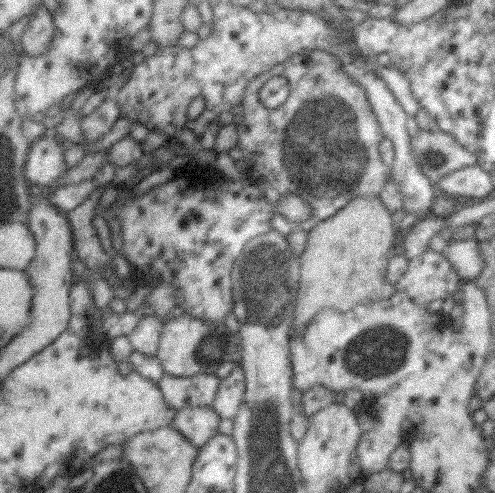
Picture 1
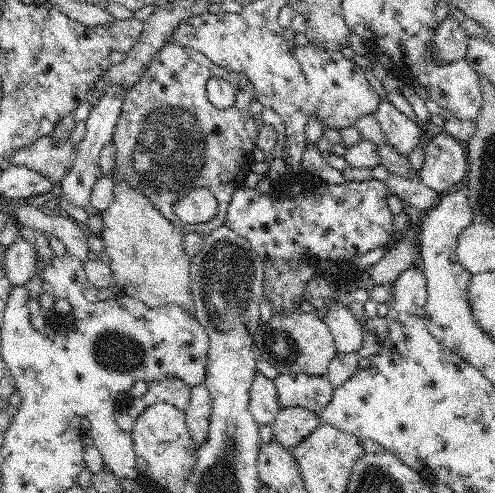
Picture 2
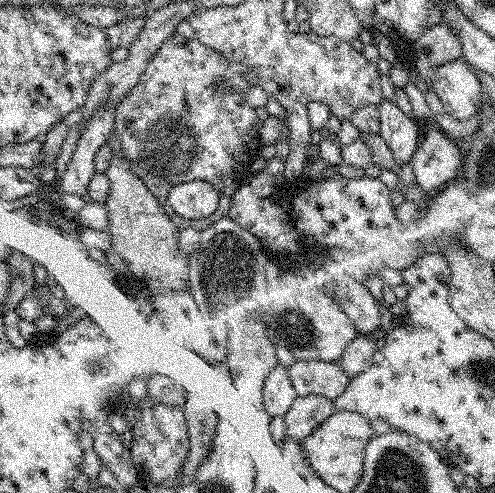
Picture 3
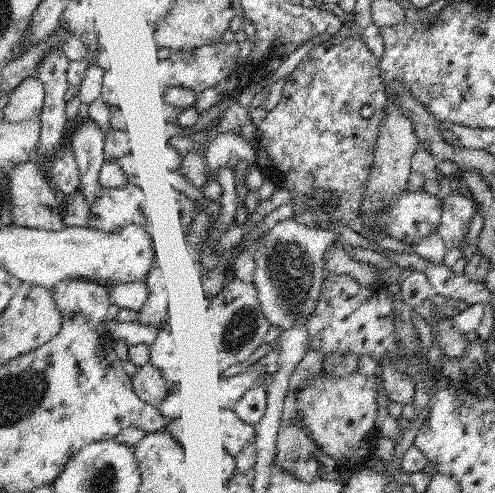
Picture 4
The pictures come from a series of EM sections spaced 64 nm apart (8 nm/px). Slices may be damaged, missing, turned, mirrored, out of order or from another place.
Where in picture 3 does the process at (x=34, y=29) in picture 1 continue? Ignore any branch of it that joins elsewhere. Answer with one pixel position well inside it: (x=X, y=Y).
(x=439, y=45)

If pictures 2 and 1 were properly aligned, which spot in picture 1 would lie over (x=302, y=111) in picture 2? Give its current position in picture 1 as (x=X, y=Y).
(x=192, y=111)

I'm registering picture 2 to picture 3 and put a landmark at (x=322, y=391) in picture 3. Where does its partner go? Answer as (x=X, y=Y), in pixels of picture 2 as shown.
(x=304, y=405)

